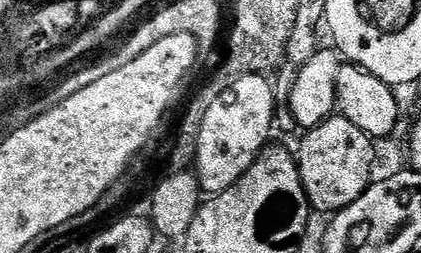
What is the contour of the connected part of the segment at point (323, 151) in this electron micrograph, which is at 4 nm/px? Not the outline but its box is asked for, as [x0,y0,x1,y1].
[297,114,372,214]

